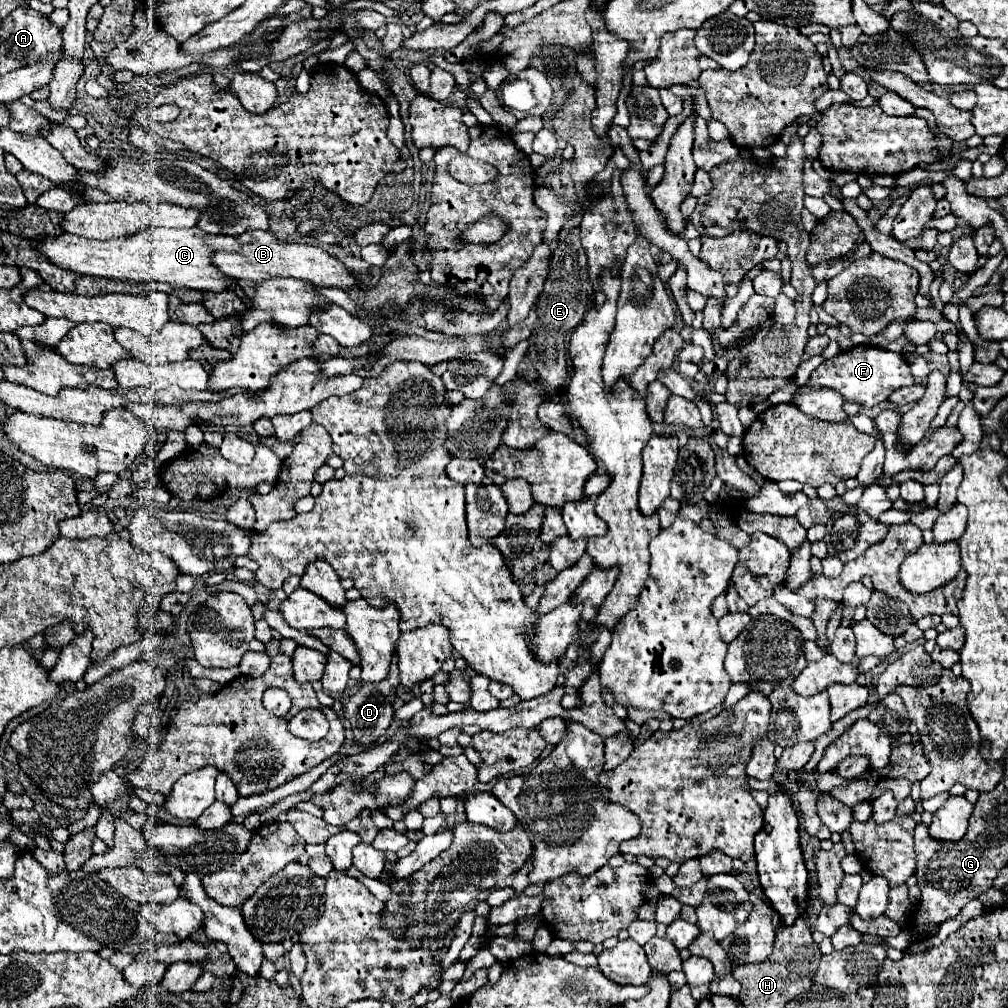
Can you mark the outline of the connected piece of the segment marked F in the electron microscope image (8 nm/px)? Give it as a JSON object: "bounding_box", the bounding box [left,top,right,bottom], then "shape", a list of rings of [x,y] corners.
{"bounding_box":[807,344,913,406],"shape":[[[859,344],[819,364],[819,368],[813,370],[807,384],[809,386],[831,386],[839,390],[839,394],[849,402],[857,402],[861,406],[877,406],[879,402],[887,400],[895,390],[903,386],[911,386],[913,374],[903,354],[897,354],[885,348],[875,348],[869,344]]]}

